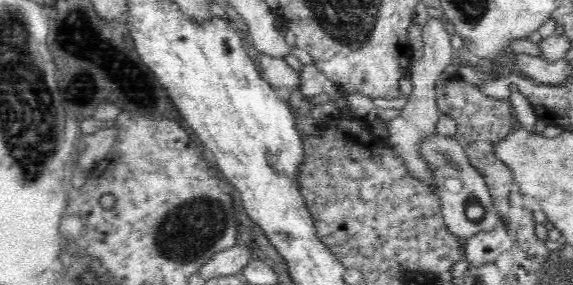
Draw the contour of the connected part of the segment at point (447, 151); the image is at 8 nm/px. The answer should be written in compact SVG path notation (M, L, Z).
M437 131L418 141L418 153L427 161L427 166L434 171L435 190L445 224L458 239L470 239L478 233L488 233L498 227L499 217L494 207L493 197L482 174L470 164L466 152L455 136L438 135Z

